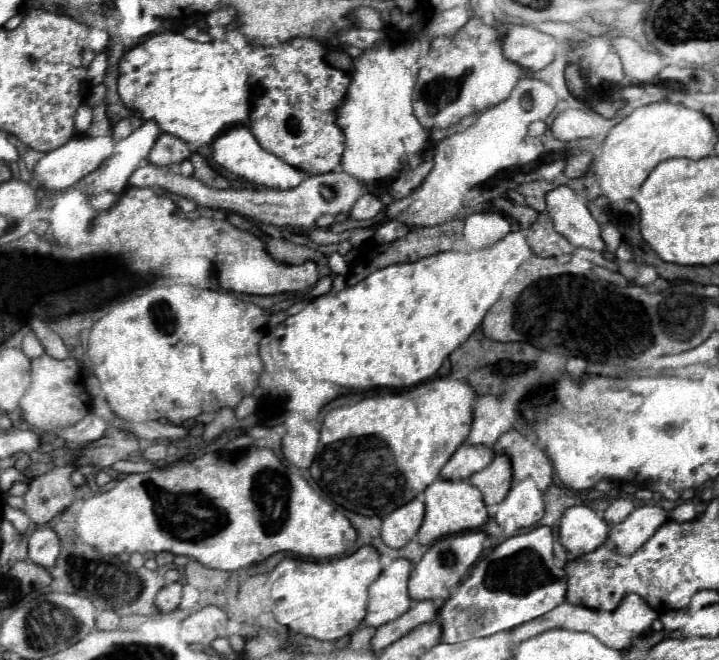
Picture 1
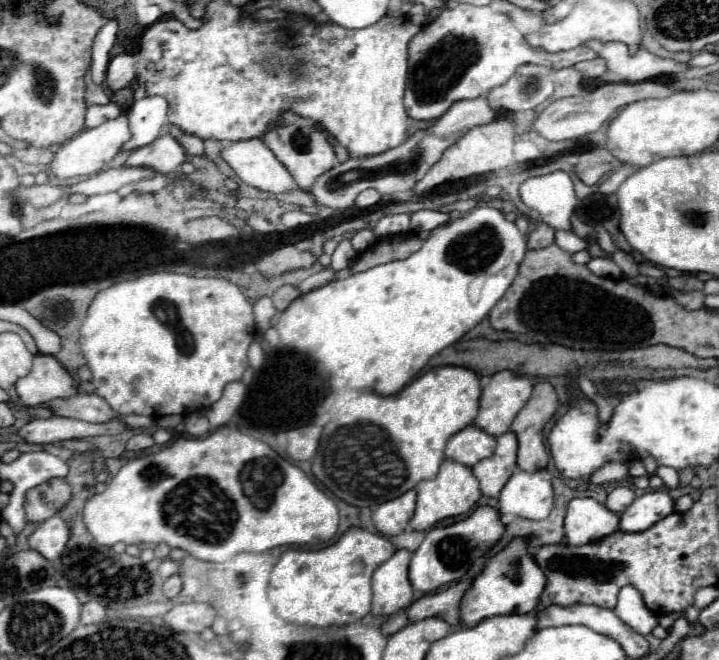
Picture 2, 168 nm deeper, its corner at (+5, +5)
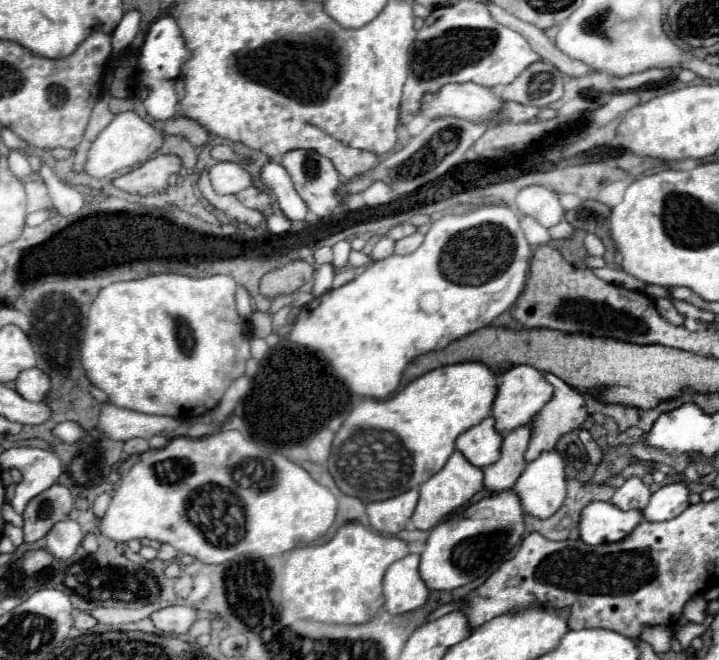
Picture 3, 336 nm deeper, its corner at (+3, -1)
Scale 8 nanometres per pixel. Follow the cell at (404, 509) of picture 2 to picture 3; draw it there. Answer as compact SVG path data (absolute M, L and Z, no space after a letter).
M417 490L403 492L391 500L367 504L367 514L371 526L381 534L397 534L405 528L407 520L413 516L415 504L417 504Z

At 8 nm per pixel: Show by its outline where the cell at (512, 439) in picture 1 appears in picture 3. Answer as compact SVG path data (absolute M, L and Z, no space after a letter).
M545 374L545 380L555 388L555 392L553 392L553 398L533 416L533 420L529 424L531 440L529 440L529 448L525 452L525 460L527 462L533 462L543 452L551 452L555 448L555 442L561 438L561 434L583 426L583 422L587 420L585 402L583 402L583 396L577 390L573 390L571 386L567 386L563 380L559 380L553 374Z

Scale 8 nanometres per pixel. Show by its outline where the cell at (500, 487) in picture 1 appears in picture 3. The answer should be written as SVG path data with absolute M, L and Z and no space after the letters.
M529 426L517 428L515 432L507 432L503 438L503 448L501 448L501 458L495 464L489 464L483 468L483 484L489 492L499 494L505 490L511 490L515 480L525 468L523 454L527 450L529 442Z

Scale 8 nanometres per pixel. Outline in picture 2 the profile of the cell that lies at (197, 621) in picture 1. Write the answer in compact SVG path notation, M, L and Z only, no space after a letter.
M175 604L163 620L177 632L193 632L199 634L209 628L215 620L215 610L209 604Z

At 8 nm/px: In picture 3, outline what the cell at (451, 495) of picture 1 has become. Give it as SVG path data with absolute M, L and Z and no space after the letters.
M453 452L443 470L439 470L435 476L431 476L427 482L419 486L419 504L415 508L415 514L411 518L413 526L417 530L431 530L441 520L445 520L449 514L459 510L461 506L469 504L469 500L483 488L483 472L481 468L475 468L467 462L467 458L461 452Z

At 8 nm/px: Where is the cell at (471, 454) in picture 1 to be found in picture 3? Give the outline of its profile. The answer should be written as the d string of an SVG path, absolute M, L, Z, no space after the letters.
M485 418L481 424L469 428L457 438L457 450L477 468L489 466L499 460L503 436L495 432L493 420Z

